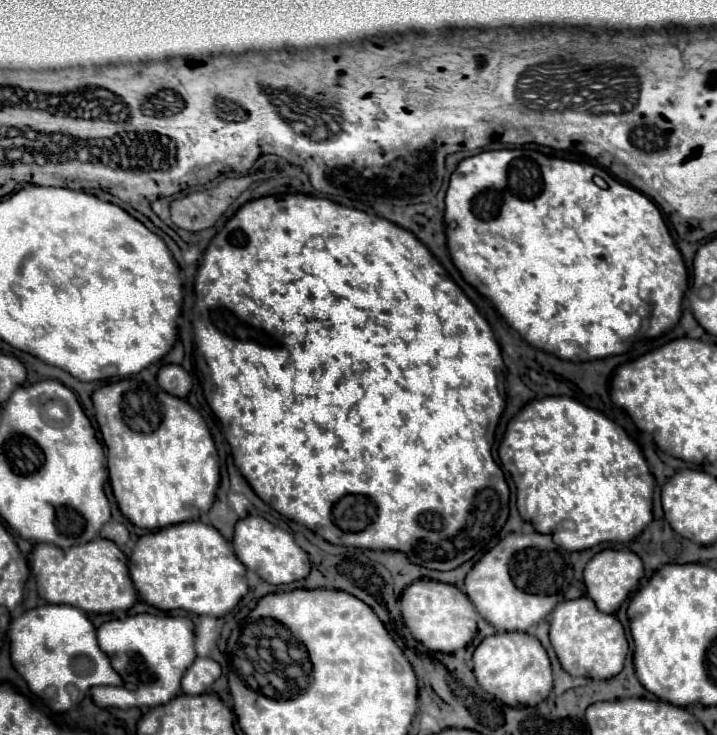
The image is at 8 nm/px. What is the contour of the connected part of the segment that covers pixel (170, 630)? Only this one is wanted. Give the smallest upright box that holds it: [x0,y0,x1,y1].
[91,614,195,708]

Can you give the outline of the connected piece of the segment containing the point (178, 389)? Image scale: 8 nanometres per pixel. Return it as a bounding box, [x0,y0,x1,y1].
[157,364,191,398]

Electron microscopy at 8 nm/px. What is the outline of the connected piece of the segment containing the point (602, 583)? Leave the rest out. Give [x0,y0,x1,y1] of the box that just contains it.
[585,550,643,614]

